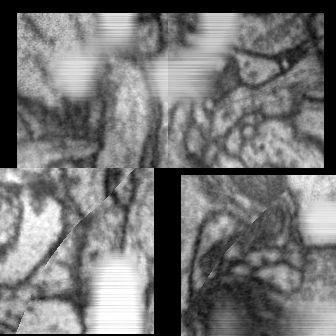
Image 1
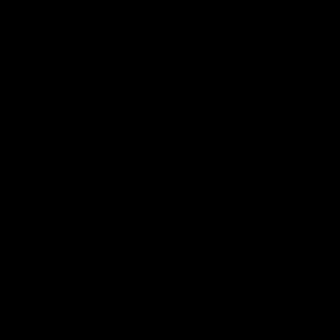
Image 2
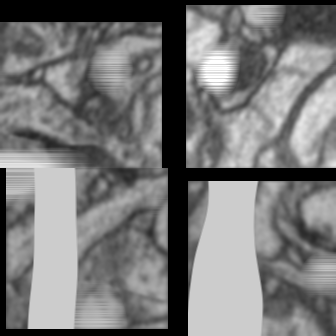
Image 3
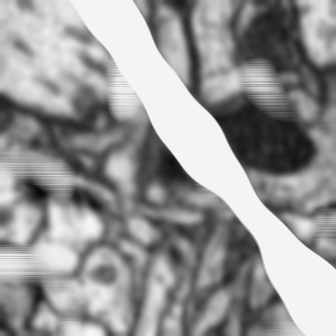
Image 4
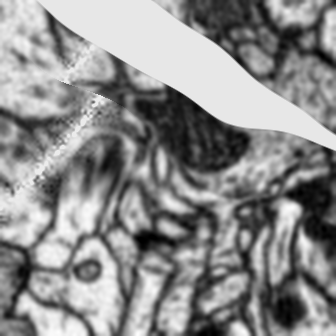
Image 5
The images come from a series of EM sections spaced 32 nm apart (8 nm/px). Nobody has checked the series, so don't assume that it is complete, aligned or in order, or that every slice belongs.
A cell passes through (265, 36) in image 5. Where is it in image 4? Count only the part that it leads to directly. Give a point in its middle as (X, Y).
(310, 80)

